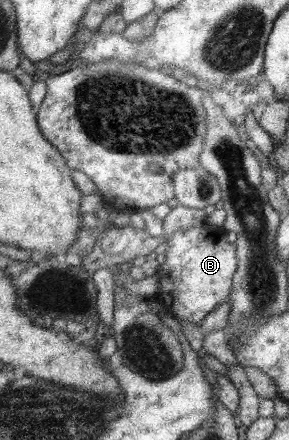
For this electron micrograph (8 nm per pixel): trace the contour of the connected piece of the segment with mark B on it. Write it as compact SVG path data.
M204 223L194 228L178 228L166 237L160 236L162 242L166 243L165 259L156 272L158 291L153 298L164 305L179 324L199 326L204 316L231 295L237 263L234 244L224 241L224 232L222 227L220 235L219 227Z

